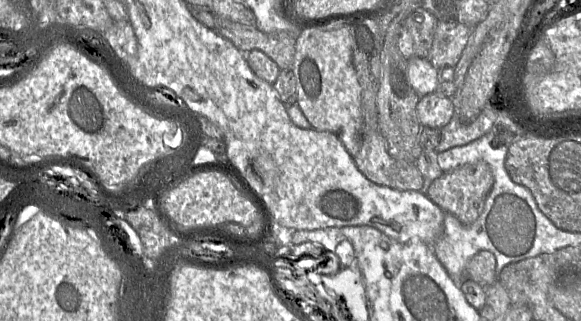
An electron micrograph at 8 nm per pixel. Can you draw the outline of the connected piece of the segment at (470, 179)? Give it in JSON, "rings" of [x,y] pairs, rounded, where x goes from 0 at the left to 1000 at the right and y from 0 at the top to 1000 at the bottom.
{"rings":[[[823,502],[775,536],[764,536],[742,567],[735,611],[764,660],[781,670],[795,701],[807,704],[833,654],[836,617],[849,573],[850,551],[842,514],[833,502]]]}

